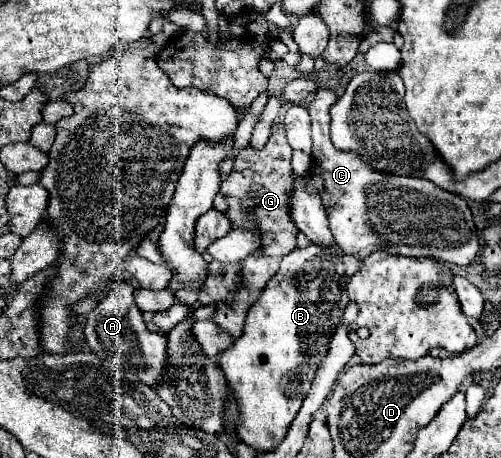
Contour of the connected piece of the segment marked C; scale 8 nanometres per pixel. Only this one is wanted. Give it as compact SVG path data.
M319 89L307 103L313 123L313 169L305 177L305 189L321 195L331 233L341 251L359 261L375 251L387 251L417 259L441 259L461 267L469 265L479 253L479 241L467 201L427 179L377 171L357 153L335 149L329 137L329 109L337 99L335 91Z

